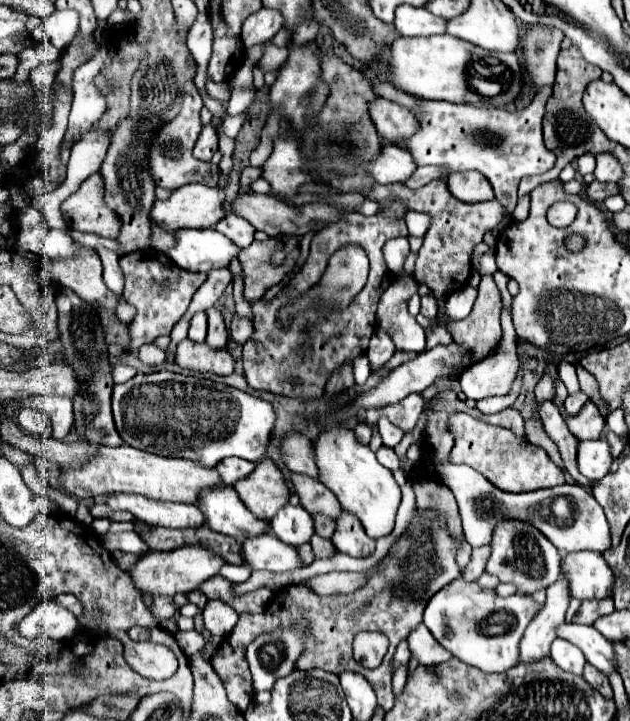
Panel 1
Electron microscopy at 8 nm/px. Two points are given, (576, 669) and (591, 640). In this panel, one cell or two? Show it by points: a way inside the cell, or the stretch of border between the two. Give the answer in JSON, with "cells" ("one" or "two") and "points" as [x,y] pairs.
{"cells":"two","points":[[556,638],[566,639],[579,647],[588,662]]}

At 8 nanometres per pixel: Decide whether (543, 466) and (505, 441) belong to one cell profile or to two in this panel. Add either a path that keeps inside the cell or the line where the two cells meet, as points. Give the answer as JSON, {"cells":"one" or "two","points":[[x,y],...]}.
{"cells":"one","points":[[539,475]]}

